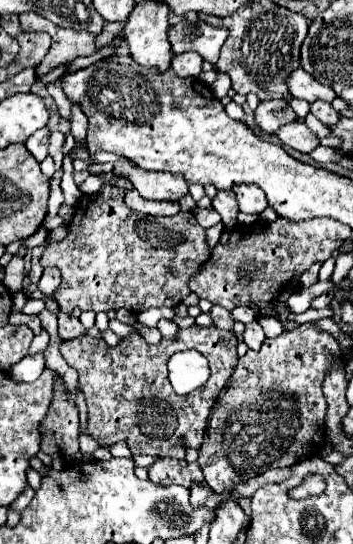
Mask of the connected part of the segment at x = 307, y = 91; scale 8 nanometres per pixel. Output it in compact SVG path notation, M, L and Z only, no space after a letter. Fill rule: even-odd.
M302 67L300 69L294 69L294 73L290 73L290 77L286 79L286 85L288 85L288 91L292 97L296 99L306 99L306 101L316 101L316 99L322 99L322 101L332 101L336 97L334 89L326 87L326 85L320 85L314 77L310 77L310 73L306 73Z

